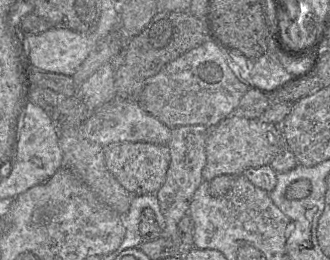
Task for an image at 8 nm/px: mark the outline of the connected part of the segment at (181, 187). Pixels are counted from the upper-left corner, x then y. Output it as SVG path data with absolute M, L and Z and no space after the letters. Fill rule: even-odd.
M186 125L172 129L167 146L170 152L170 164L164 184L155 193L160 210L165 218L165 228L161 236L180 242L177 225L183 216L189 213L193 195L203 181L202 170L206 165L206 139L209 128L204 125Z

